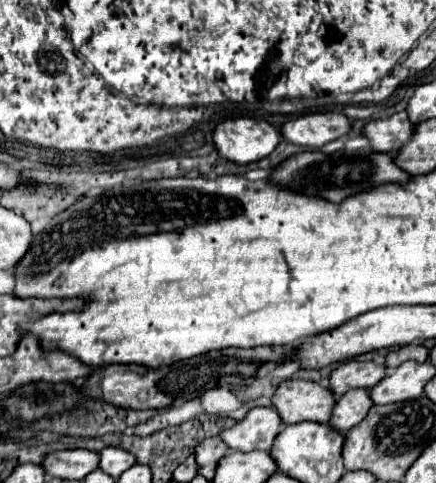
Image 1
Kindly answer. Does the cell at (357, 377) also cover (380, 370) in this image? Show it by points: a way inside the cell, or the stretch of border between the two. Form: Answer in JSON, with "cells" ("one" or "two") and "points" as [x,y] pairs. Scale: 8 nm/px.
{"cells":"one","points":[[366,379]]}

